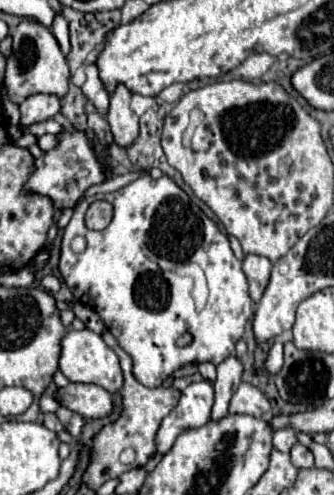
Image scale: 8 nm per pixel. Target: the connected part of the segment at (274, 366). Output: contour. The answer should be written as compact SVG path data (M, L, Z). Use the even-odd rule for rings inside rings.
M274 342L270 346L270 352L266 356L266 372L276 374L282 368L282 342Z

